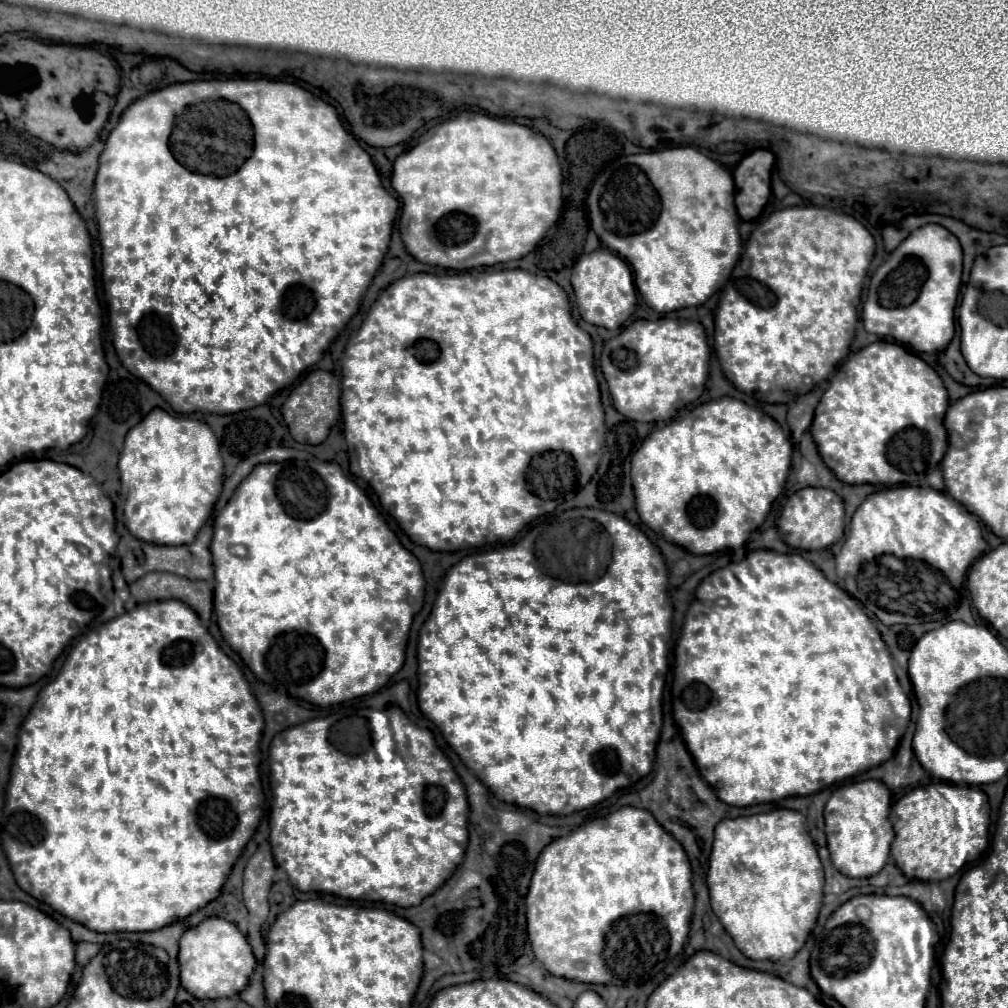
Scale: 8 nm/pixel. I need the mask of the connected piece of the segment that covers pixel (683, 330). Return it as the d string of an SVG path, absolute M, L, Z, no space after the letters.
M637 319L603 345L601 369L605 373L615 409L641 423L668 422L679 410L699 399L709 371L709 345L705 329L685 319Z

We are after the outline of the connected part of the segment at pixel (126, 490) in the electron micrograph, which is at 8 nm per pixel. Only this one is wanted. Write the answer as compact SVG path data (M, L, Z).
M159 407L129 429L118 468L125 526L137 539L155 545L193 543L223 485L223 459L211 427L197 419L171 417Z

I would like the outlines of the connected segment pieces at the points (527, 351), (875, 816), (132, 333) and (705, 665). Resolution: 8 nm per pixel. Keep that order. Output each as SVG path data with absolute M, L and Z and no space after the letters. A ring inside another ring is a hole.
M520 268L492 271L472 269L471 273L462 271L442 275L415 273L401 277L377 297L361 329L349 340L349 345L346 344L341 363L341 411L351 471L357 477L369 481L385 511L397 519L401 529L417 545L429 547L433 551L457 551L491 543L492 546L509 543L534 519L553 512L559 504L558 500L543 499L557 499L587 485L587 481L597 471L607 429L599 399L599 385L593 371L593 345L591 337L573 319L567 293L549 277L539 277Z
M877 779L857 781L837 789L824 808L827 847L833 865L847 877L871 877L889 859L889 845L895 837L889 821L891 791Z
M213 79L213 80L205 80L205 81L191 81L191 83L175 83L175 85L169 85L169 87L163 87L163 89L159 89L159 91L151 91L151 93L147 93L147 95L145 95L145 97L141 97L141 99L137 99L137 101L133 101L133 103L131 103L131 105L129 105L129 107L127 107L127 109L125 109L125 113L123 113L123 115L121 115L121 121L119 121L119 125L117 125L117 127L115 127L115 129L113 129L113 131L111 131L111 135L109 135L109 137L107 137L107 143L105 143L105 151L103 151L103 153L101 153L101 157L99 157L99 163L101 163L101 167L99 167L99 171L97 171L97 179L95 179L95 191L93 191L93 195L95 195L95 211L97 211L97 223L99 223L99 235L101 235L101 247L103 247L103 255L101 255L101 261L103 261L103 272L102 272L102 278L103 278L103 285L105 285L105 295L107 295L107 303L109 303L109 327L111 327L111 331L113 331L113 345L115 345L115 351L117 351L117 357L119 357L119 361L121 361L121 363L123 363L123 367L125 367L125 369L127 369L127 371L129 371L129 373L133 373L133 375L135 375L135 377L139 377L139 379L143 379L143 381L145 381L145 383L147 383L147 385L151 385L151 387L153 387L153 389L155 389L155 391L157 391L157 393L159 393L159 395L161 395L161 397L163 397L163 399L165 399L165 401L167 401L167 403L169 403L169 405L171 405L171 407L173 407L173 409L175 409L175 411L177 411L177 413L195 413L195 411L201 411L201 413L223 413L223 415L225 415L225 413L237 413L237 411L245 411L245 409L253 409L253 407L257 407L257 405L261 405L261 403L262 403L262 404L267 404L267 405L270 405L270 406L272 406L272 405L271 405L271 404L269 404L269 401L270 401L270 399L271 399L271 398L272 398L272 397L273 397L273 396L271 396L271 397L270 397L270 398L269 398L269 399L267 399L267 397L269 397L269 395L273 395L273 393L275 393L275 391L279 391L279 389L283 389L283 387L286 387L286 388L291 388L291 391L292 391L292 390L293 390L293 389L294 389L294 388L295 388L295 387L296 387L296 386L297 386L297 385L299 385L299 384L300 384L300 383L299 383L299 382L298 382L298 379L299 379L299 378L300 378L300 379L301 379L301 378L303 378L303 377L305 377L305 376L306 376L306 375L307 375L307 373L309 373L309 367L310 367L310 368L312 368L312 367L314 367L314 366L316 366L316 365L317 365L317 363L318 363L318 361L319 361L319 359L321 359L321 355L323 355L323 351L325 351L325 350L328 350L328 349L329 349L329 347L330 347L330 345L331 345L331 341L333 341L333 339L335 339L335 337L337 337L337 333L339 333L339 331L343 331L343 327L345 327L345 325L347 325L347 323L349 323L349 319L351 319L351 317L353 317L353 315L355 315L355 313L357 313L357 309L359 309L359 305L360 305L360 303L361 303L361 299L363 299L363 295L365 295L365 291L367 291L367 289L369 289L369 285L371 285L371 281L373 281L373 275L375 275L375 273L377 273L377 269L379 269L379 267L381 267L381 263L383 263L383 257L385 257L385 253L387 253L387 247L389 247L389 239L391 239L391 229L393 229L393 219L395 219L395 215L397 215L397 209L399 209L399 203L397 203L397 199L395 199L395 197L393 197L393 195L391 195L391 193L389 193L389 191L385 191L385 189L383 189L383 185L381 185L381 179L379 179L379 173L377 173L377 169L375 169L375 165L373 165L373 161L371 161L371 157L369 157L369 153L367 153L367 151L363 151L363 149L361 149L361 145L359 145L359 143L357 143L357 141L355 141L355 137L353 137L353 135L349 135L349 133L347 133L347 131L345 131L345 127L343 127L343 125L341 125L341 121L339 121L339 115L337 115L337 111L335 111L335 107L333 107L333 105L329 105L329 103L325 103L325 101L323 101L323 99L319 99L319 97L315 97L315 95L313 95L313 93L309 93L309 91L305 91L305 89L303 89L303 87L297 87L297 85L293 85L293 83L283 83L283 81L267 81L267 79L221 79L221 81L219 81L219 79ZM183 107L187 107L187 109L185 109L185 111L183 111L183 113L181 113L181 115L179 115L179 117L177 117L177 119L175 119L175 127L173 127L173 117L175 117L175 115L177 115L177 113L179 113L179 111L181 111L181 109L183 109Z
M759 549L749 552L740 562L731 563L705 577L701 581L699 593L695 593L695 603L685 615L683 635L675 647L675 663L673 717L681 727L683 741L693 755L701 777L715 789L721 801L735 807L779 801L789 795L811 795L859 771L877 767L895 754L903 731L910 721L910 700L899 684L899 681L910 681L907 665L901 667L895 663L861 603L839 589L835 583L831 583L813 563L805 561L801 555L781 555L769 549Z

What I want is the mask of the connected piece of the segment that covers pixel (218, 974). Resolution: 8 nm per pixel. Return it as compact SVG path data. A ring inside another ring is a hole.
M205 917L197 927L187 929L179 949L181 985L197 999L221 999L241 993L255 969L255 957L247 937L235 923L221 917Z

